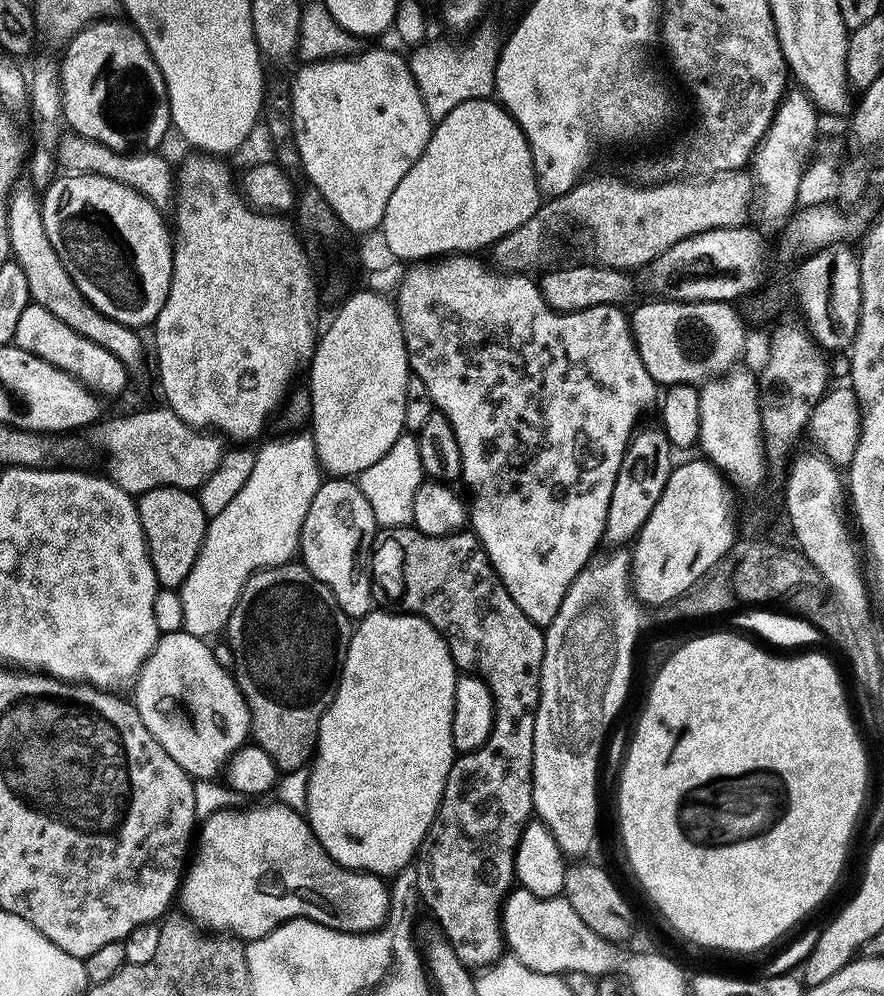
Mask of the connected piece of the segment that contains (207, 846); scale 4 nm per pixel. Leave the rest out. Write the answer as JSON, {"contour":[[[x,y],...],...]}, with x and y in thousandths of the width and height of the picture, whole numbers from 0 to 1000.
{"contour":[[[310,805],[310,807],[294,807],[291,811],[268,810],[266,813],[241,815],[232,819],[224,831],[224,842],[219,847],[219,858],[212,868],[201,893],[201,908],[207,917],[219,924],[223,929],[234,930],[256,938],[275,936],[294,936],[302,939],[308,933],[331,922],[354,924],[374,932],[387,933],[389,936],[420,936],[430,931],[439,922],[439,902],[441,892],[431,881],[402,871],[390,871],[388,866],[381,865],[371,855],[370,850],[362,846],[362,841],[353,836],[353,829],[338,814],[327,809],[326,806]]]}

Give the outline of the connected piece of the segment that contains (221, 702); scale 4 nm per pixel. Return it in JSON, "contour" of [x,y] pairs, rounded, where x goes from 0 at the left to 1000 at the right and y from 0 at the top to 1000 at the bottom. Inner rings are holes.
{"contour":[[[209,633],[184,636],[158,670],[152,688],[152,706],[165,733],[174,737],[188,757],[192,757],[192,761],[197,761],[197,765],[218,781],[243,780],[243,775],[257,768],[259,759],[283,739],[279,705],[267,687],[267,680],[257,670],[253,672],[249,668],[243,654],[231,647],[234,646],[227,640]]]}

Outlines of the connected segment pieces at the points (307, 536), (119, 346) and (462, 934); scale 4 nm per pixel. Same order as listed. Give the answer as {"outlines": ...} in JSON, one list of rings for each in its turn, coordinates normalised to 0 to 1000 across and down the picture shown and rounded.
{"outlines":[[[[371,480],[363,485],[348,510],[344,527],[339,529],[337,554],[340,559],[344,557],[342,565],[353,579],[374,592],[380,607],[389,613],[390,619],[415,618],[422,609],[419,547],[426,534],[424,516],[406,485],[394,480]]],[[[19,184],[9,194],[9,234],[11,235],[12,256],[23,272],[29,275],[33,298],[45,305],[57,315],[64,317],[70,323],[104,343],[124,351],[137,359],[154,357],[158,353],[158,341],[155,330],[144,329],[133,323],[122,321],[120,315],[110,311],[88,291],[88,287],[79,279],[79,275],[70,267],[61,247],[57,247],[57,239],[52,239],[52,231],[45,218],[46,198],[36,189],[35,184]]],[[[575,683],[575,687],[597,687],[597,691],[570,691],[570,695],[559,696],[559,718],[557,721],[557,735],[546,748],[535,755],[517,758],[511,764],[511,772],[505,781],[502,796],[498,802],[498,811],[493,815],[489,828],[485,829],[480,843],[475,846],[475,853],[468,860],[471,872],[471,895],[474,903],[480,904],[482,911],[489,915],[491,923],[498,927],[497,935],[507,949],[518,958],[518,966],[523,966],[531,974],[548,974],[553,969],[571,959],[570,930],[568,927],[568,909],[584,884],[584,851],[588,847],[588,838],[593,835],[600,820],[603,818],[602,809],[602,742],[604,741],[604,725],[606,724],[606,710],[611,704],[611,691],[602,691],[602,683]]]]}

